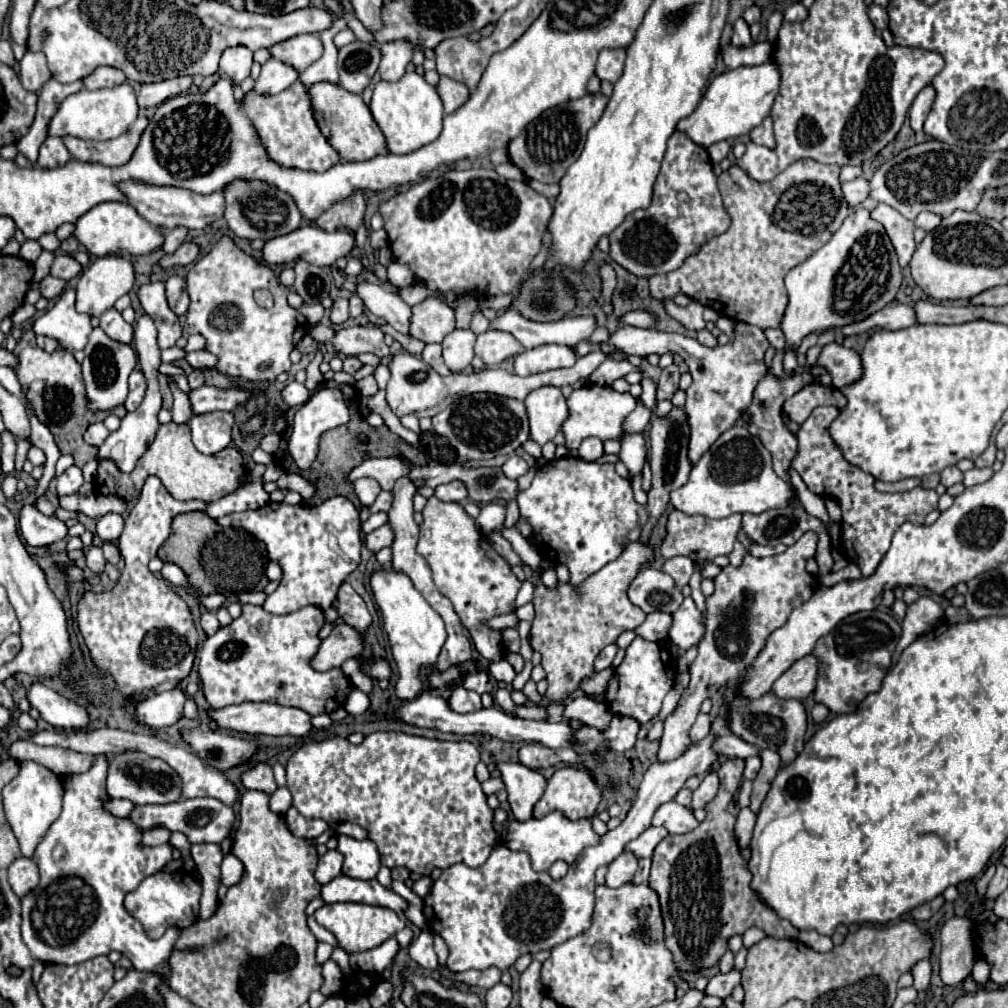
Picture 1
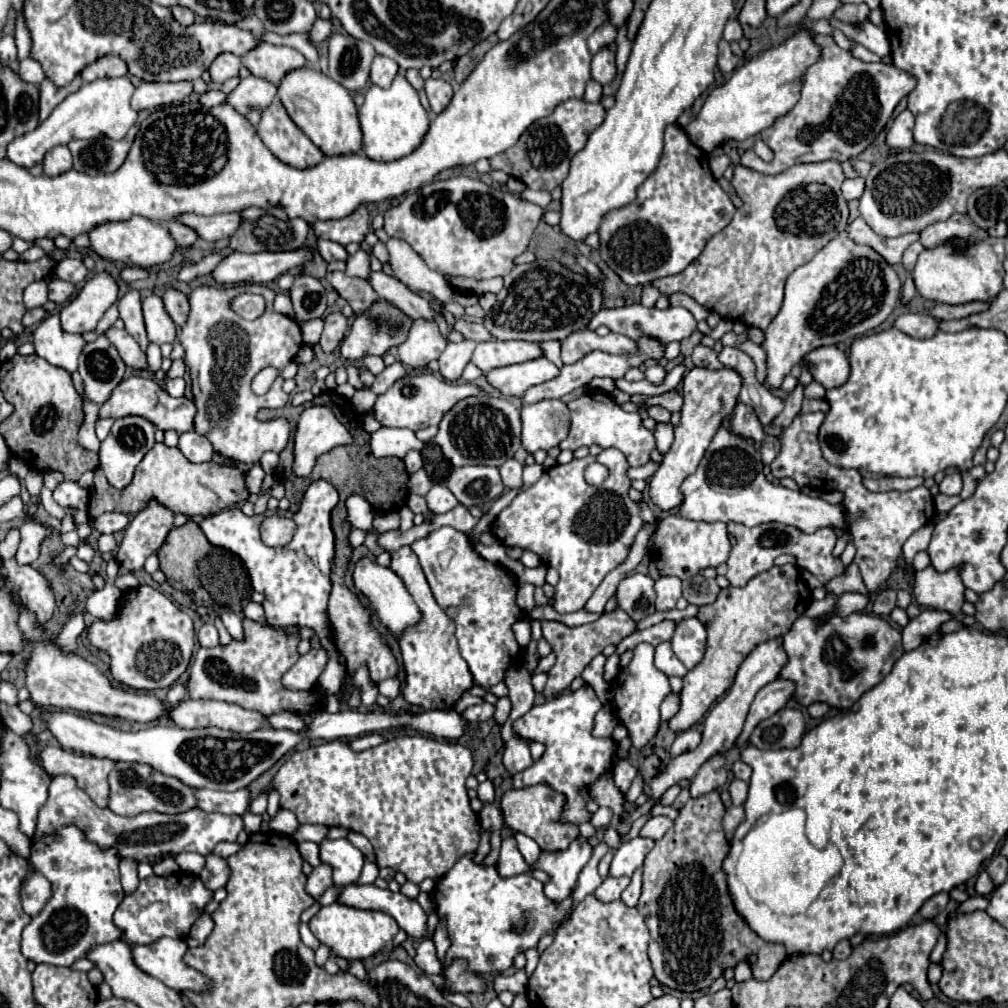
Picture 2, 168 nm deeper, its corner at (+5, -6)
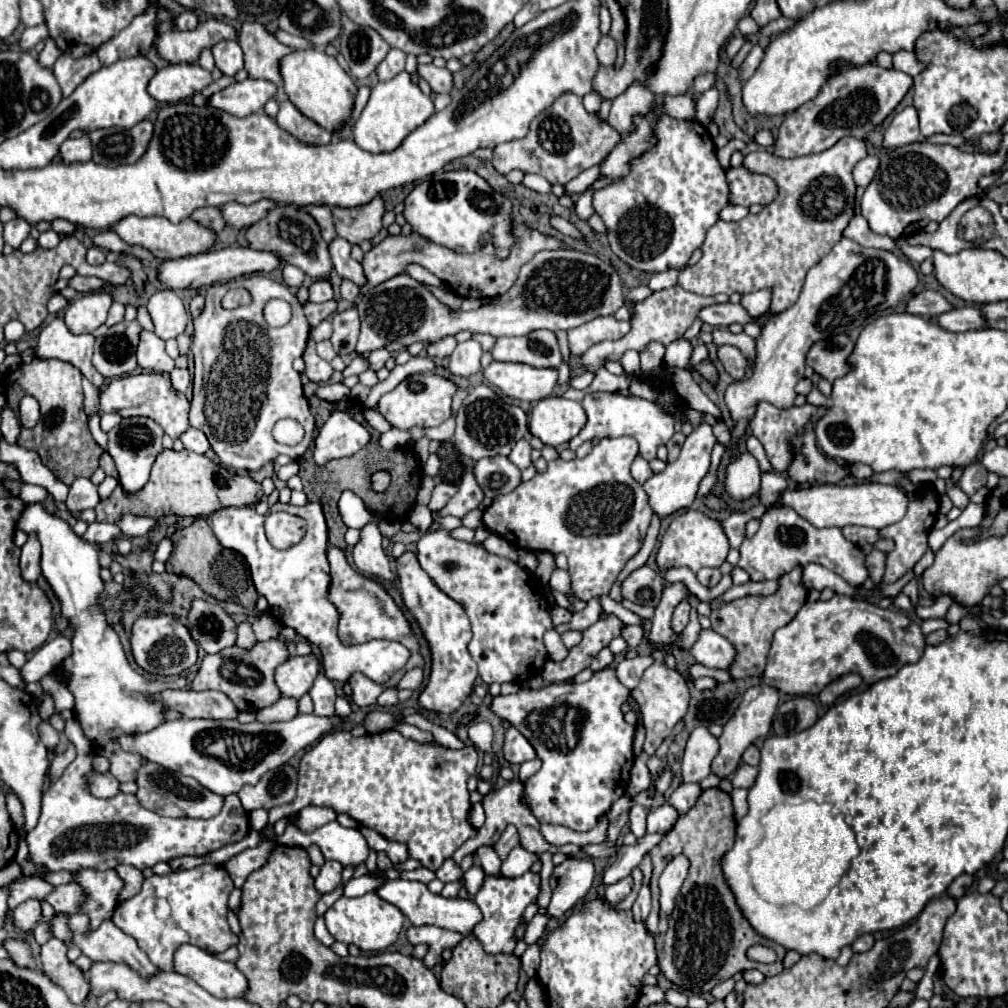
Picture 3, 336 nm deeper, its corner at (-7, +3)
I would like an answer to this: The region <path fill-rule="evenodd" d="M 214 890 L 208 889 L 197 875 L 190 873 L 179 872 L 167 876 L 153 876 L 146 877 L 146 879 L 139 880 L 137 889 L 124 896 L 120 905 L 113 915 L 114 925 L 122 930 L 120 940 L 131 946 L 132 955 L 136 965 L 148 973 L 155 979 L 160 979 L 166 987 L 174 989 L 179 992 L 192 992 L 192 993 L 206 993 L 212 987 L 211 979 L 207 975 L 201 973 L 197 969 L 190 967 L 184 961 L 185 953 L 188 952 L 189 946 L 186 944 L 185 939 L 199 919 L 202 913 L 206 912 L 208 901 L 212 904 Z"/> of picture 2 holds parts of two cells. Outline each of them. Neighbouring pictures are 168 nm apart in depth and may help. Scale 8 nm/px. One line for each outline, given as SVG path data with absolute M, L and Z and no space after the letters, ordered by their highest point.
M182 870L173 875L146 877L139 880L137 889L132 894L124 896L113 915L114 925L122 930L120 940L129 946L150 945L162 937L186 939L197 919L208 909L206 903L208 901L211 904L214 903L213 896L214 890L208 889L199 876L182 872Z
M162 937L150 945L131 946L132 955L136 965L155 979L160 979L166 987L179 992L206 993L212 987L211 979L197 969L190 967L184 961L185 953L188 952L189 946L185 939L174 939Z

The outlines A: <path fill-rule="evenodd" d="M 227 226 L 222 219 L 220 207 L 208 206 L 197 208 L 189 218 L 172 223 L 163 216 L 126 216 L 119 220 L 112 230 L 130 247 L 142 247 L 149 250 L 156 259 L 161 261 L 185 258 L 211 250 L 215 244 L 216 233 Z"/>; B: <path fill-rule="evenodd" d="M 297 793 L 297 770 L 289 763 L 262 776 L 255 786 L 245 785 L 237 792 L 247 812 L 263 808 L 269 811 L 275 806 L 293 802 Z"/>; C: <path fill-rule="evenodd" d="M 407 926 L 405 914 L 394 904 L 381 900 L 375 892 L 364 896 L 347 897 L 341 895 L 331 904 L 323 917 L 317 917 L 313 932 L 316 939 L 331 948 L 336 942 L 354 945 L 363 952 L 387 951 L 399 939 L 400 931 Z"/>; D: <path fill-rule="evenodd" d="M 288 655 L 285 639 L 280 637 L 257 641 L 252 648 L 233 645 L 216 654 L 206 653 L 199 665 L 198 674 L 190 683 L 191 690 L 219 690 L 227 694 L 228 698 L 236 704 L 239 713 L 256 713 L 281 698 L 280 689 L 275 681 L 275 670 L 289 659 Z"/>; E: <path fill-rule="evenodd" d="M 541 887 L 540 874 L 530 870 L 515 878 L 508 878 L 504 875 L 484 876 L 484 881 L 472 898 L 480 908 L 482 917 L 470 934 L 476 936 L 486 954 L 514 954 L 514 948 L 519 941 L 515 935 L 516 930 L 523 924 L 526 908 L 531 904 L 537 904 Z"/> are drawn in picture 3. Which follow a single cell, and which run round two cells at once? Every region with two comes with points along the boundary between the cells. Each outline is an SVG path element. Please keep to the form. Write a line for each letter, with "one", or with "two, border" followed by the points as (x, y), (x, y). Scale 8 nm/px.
A: two, border (189, 217), (202, 225), (215, 234)
B: one
C: two, border (323, 916), (327, 931), (337, 941)
D: one
E: one

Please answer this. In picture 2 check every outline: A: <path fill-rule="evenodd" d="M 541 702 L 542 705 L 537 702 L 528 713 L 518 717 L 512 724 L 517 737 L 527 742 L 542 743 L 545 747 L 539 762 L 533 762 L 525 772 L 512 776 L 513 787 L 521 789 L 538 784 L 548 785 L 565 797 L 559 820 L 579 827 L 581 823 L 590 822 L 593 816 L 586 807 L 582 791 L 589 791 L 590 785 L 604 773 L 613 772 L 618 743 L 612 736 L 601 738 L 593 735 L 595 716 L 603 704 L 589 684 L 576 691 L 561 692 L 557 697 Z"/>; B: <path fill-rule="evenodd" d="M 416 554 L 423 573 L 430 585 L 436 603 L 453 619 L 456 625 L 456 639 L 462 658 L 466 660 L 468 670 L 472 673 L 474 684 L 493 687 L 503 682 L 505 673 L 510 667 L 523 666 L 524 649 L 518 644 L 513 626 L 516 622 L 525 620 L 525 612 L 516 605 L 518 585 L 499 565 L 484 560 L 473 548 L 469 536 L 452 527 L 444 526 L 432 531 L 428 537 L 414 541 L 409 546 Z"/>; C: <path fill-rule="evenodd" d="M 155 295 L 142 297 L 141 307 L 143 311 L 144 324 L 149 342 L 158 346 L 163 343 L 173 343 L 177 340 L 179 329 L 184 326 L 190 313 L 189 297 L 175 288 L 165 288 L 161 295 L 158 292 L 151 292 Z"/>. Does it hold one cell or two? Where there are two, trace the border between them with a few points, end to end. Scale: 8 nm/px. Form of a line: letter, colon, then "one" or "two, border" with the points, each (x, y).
A: one
B: one
C: two, border (161, 294), (165, 311), (178, 329)

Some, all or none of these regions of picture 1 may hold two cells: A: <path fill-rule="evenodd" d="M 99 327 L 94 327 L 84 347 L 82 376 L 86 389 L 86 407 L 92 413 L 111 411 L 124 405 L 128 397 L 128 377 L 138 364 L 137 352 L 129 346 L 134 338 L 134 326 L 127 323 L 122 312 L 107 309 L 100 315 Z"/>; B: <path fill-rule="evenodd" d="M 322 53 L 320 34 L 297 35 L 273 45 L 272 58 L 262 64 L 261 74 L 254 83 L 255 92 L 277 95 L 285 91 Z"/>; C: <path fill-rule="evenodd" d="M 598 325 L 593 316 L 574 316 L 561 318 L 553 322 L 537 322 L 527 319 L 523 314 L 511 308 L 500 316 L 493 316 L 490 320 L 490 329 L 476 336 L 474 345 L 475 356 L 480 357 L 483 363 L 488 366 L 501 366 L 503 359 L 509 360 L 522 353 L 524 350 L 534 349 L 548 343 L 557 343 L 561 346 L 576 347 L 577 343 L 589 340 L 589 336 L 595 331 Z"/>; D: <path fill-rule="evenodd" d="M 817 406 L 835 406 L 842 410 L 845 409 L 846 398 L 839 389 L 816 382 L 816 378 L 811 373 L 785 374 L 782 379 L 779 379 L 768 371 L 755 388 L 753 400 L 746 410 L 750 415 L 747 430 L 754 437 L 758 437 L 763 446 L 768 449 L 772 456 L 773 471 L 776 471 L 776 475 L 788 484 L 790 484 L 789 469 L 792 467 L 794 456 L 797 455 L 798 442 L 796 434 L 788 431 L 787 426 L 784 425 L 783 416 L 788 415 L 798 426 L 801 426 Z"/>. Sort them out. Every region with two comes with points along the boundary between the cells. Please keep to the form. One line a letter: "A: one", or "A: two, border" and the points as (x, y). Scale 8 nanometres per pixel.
A: two, border (100, 326), (110, 338), (128, 344)
B: two, border (272, 58), (278, 58), (288, 63), (299, 74)
C: two, border (490, 328), (497, 328), (508, 332), (524, 349)
D: two, border (815, 382), (805, 384), (790, 396), (782, 404), (781, 409), (784, 413)

